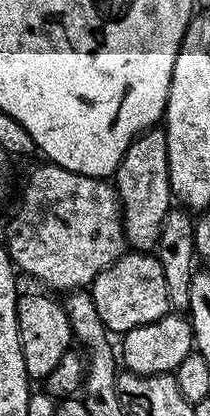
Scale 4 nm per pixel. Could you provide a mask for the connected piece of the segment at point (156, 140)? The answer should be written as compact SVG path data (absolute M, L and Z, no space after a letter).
M153 128L135 138L122 156L114 175L116 195L120 197L120 213L124 216L124 240L133 251L148 252L157 245L163 221L174 202L168 175L168 135Z

